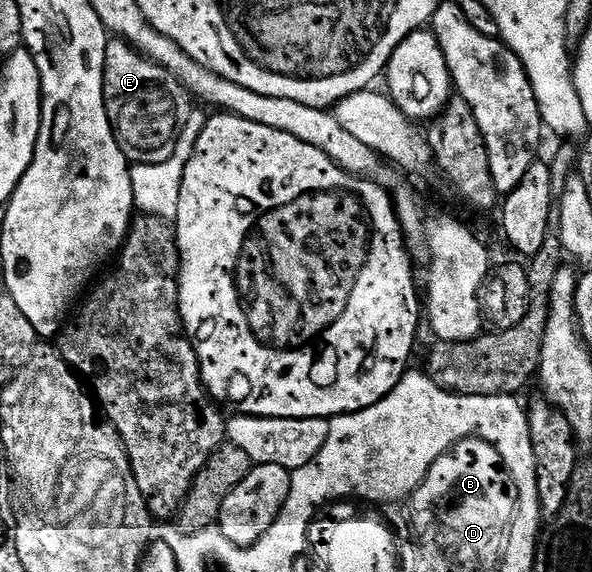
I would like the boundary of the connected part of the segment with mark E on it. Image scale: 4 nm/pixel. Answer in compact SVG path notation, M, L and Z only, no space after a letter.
M121 39L106 42L104 99L110 126L126 160L140 165L159 165L174 153L174 145L192 112L192 97L185 86Z

